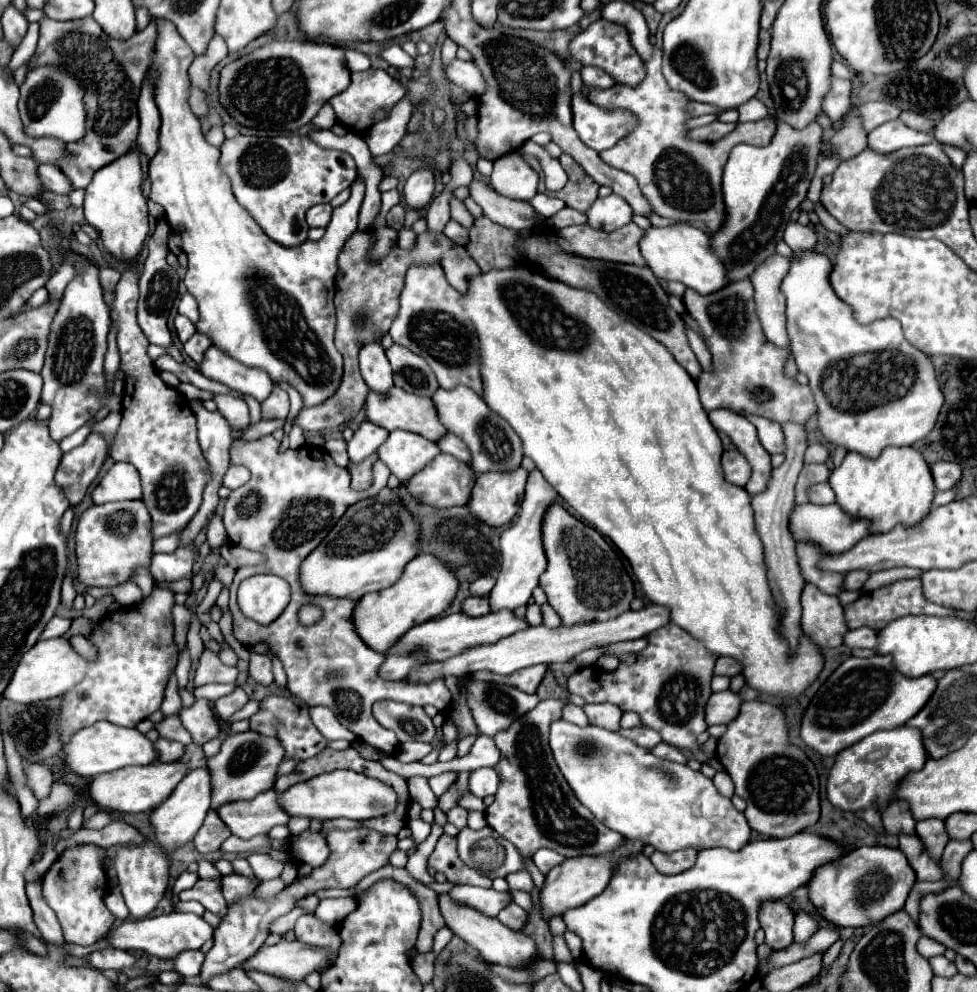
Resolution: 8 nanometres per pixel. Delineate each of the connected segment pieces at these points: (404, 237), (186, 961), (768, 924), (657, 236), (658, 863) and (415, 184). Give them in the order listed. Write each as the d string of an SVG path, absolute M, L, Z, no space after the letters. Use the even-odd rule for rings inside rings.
M404 228L404 230L400 232L400 236L398 236L398 246L404 248L404 250L412 250L412 248L414 248L414 242L416 242L416 234L414 234L414 230Z
M188 950L174 958L174 968L182 976L196 976L196 974L200 974L202 962L204 962L202 950Z
M766 900L760 904L760 926L766 932L766 942L774 948L786 948L792 944L794 910L782 900Z
M672 224L666 228L650 226L644 230L644 236L640 240L640 252L648 264L648 268L662 280L670 282L682 282L686 288L694 288L700 294L716 292L726 284L726 268L724 264L710 252L708 234L692 224Z
M682 848L680 852L670 852L670 854L654 850L652 856L650 856L650 862L662 874L678 874L678 872L684 872L684 870L692 868L698 852L700 852L698 848Z
M422 168L418 172L414 172L406 184L404 184L404 192L402 192L402 202L408 208L414 210L422 210L426 208L432 198L434 198L434 174L428 168Z

